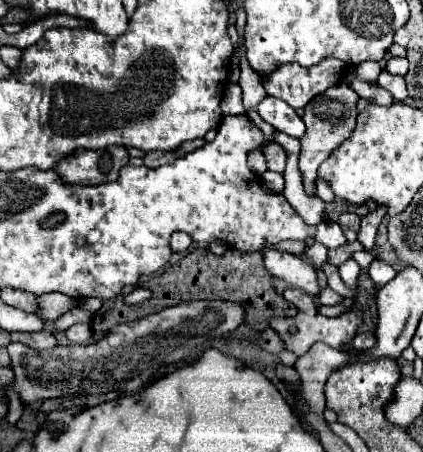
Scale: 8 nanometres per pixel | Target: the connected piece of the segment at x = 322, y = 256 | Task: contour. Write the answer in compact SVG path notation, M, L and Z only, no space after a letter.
M316 242L316 244L312 244L312 246L308 246L308 248L304 250L304 256L306 256L310 262L314 262L314 268L316 268L318 278L320 278L320 288L324 288L324 286L326 286L326 276L324 276L324 272L322 272L320 266L328 260L328 250L326 250L326 246L320 246L320 244Z

